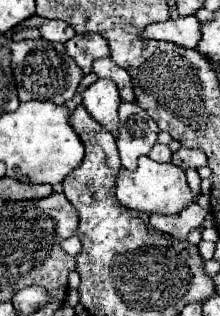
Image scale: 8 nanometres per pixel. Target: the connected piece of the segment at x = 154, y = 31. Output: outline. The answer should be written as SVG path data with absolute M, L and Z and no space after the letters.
M178 16L176 20L148 24L140 36L142 40L164 40L184 48L196 48L200 42L200 22L196 16Z

